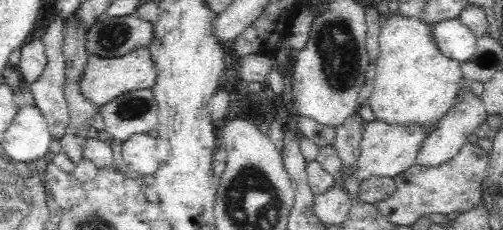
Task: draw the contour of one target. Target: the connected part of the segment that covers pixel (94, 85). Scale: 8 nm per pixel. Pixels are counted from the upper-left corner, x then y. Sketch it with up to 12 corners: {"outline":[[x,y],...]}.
{"outline":[[147,47],[119,58],[90,55],[80,88],[102,107],[151,89],[156,67]]}

